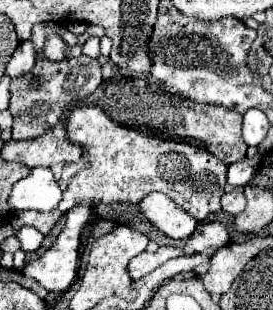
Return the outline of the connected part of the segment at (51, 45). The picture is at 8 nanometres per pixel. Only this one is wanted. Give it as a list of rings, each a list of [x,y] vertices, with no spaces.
[[[49,35],[43,47],[43,55],[49,61],[61,61],[65,59],[65,41],[59,35]]]

